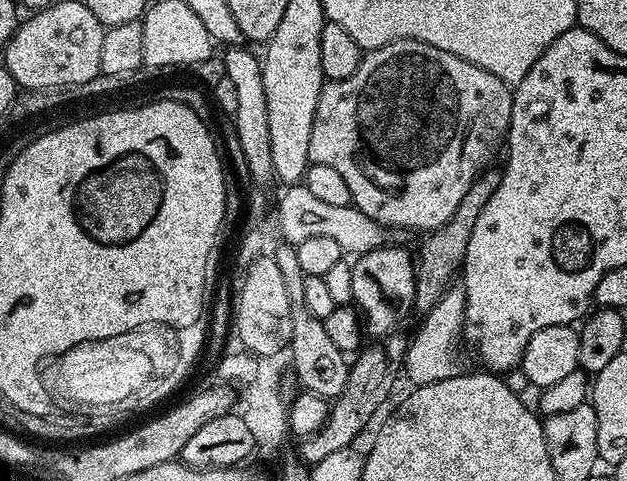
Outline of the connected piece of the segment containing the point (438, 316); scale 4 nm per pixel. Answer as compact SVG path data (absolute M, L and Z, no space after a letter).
M460 279L446 289L439 303L423 314L422 323L413 339L407 344L406 357L402 369L413 386L427 385L440 379L458 375L460 366L460 343L465 330L467 291Z

